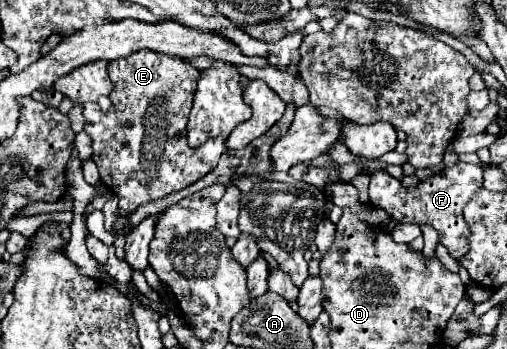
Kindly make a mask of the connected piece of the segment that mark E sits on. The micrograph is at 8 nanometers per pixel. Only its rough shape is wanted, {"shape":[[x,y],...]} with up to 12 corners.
{"shape":[[155,50],[109,62],[83,106],[119,216],[197,182],[227,150],[185,126],[199,74]]}

